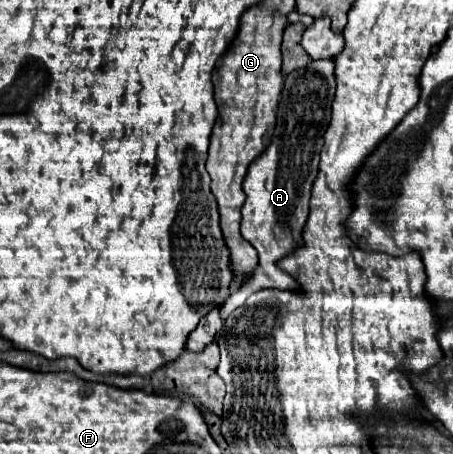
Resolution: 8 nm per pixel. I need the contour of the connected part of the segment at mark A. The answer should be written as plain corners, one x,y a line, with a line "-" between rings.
310,61
306,67
292,71
284,79
272,141
266,151
250,163
244,177
246,203
242,207
242,237
252,243
252,247
258,251
260,261
252,277
244,281
240,289
232,293
223,304
220,315
224,319
258,289
296,287
294,279
280,267
276,267
276,261
302,243
300,231
308,219
310,189
318,173
318,155
324,143
324,131
330,121
334,91
334,61

